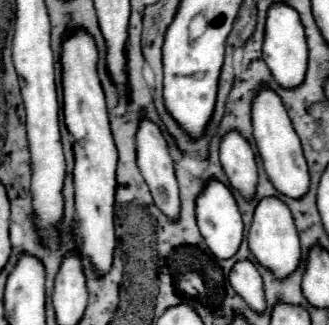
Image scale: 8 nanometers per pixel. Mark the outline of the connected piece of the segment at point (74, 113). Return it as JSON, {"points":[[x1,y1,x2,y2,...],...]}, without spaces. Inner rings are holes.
{"points":[[70,29,62,41,62,87,64,87,64,117,70,135,74,137,74,187,76,187,76,221,78,239,84,255,90,257,94,269,102,275,112,265,114,237,114,191,118,151,110,131,106,99,98,77,98,49,90,33]]}

